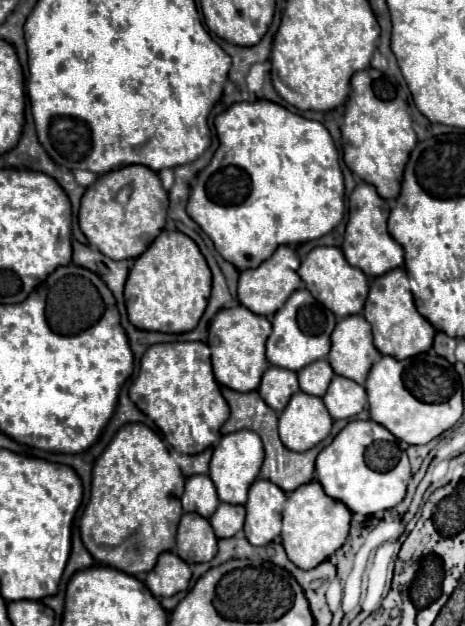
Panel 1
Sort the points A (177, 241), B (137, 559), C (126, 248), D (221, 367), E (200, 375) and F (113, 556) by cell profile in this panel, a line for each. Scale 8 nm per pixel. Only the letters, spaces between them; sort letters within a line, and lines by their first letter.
A
B F
C
D
E

